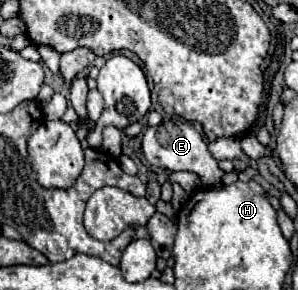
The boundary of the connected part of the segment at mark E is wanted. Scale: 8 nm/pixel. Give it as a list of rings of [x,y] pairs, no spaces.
[[[165,118],[159,126],[147,128],[147,132],[143,134],[141,150],[145,154],[145,160],[153,166],[161,166],[161,168],[171,170],[171,172],[175,172],[175,170],[195,172],[205,186],[213,186],[213,184],[221,182],[223,170],[219,168],[217,160],[209,152],[207,140],[189,122],[177,122],[177,120]]]

